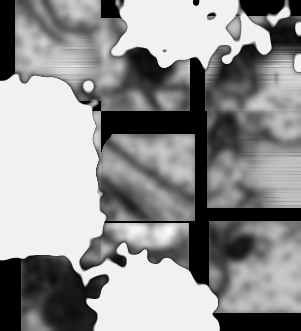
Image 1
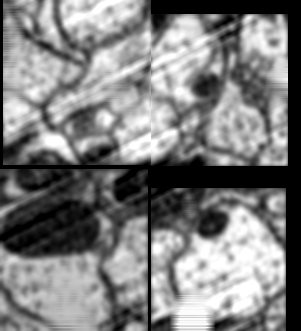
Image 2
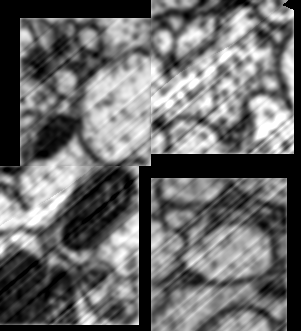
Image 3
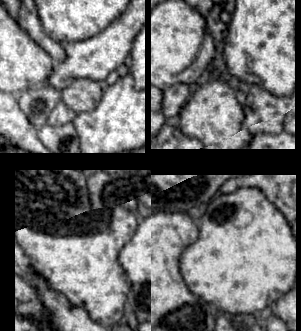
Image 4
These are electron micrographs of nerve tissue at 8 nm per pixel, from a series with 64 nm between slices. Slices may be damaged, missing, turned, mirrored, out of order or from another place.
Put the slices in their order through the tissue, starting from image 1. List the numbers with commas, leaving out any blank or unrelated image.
1, 4, 3, 2

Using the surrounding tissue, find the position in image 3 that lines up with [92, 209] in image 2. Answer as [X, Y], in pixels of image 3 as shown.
[42, 263]

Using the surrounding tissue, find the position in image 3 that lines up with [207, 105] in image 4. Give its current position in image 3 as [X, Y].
[196, 184]

